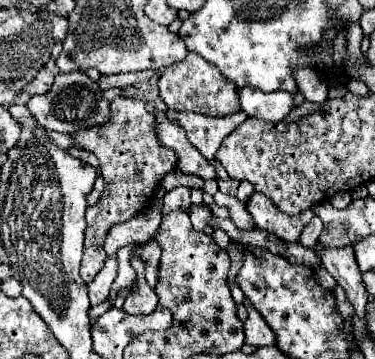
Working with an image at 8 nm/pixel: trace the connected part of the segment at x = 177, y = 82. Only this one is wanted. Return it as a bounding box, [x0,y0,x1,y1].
[158,52,240,118]

